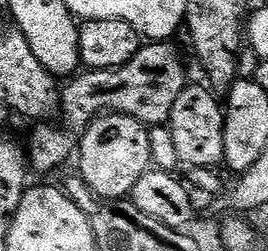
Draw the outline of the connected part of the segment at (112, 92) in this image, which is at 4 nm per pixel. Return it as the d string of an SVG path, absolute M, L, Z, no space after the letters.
M152 42L143 45L139 54L120 68L88 70L75 77L70 83L75 82L61 91L62 120L55 119L37 125L38 142L28 148L33 171L54 170L71 155L73 157L85 130L105 110L136 117L152 128L156 124L165 125L176 99L188 85L186 72L170 46L166 42Z

